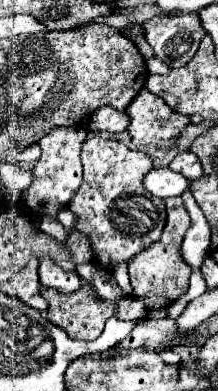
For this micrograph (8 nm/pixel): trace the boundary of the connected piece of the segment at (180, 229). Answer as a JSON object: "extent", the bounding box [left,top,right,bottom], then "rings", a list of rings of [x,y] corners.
{"extent":[127,198,191,310],"rings":[[[167,198],[165,206],[167,206],[167,224],[163,228],[161,238],[155,244],[151,244],[149,248],[145,248],[143,252],[139,252],[139,256],[135,256],[127,262],[133,296],[143,300],[149,310],[167,306],[169,302],[177,300],[183,292],[187,292],[189,276],[191,276],[191,266],[181,256],[181,242],[185,238],[185,232],[191,226],[189,212],[183,206],[181,198]]]}

